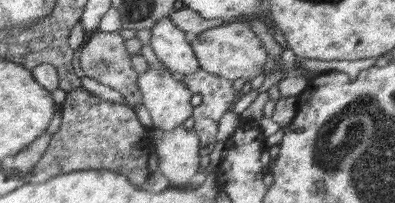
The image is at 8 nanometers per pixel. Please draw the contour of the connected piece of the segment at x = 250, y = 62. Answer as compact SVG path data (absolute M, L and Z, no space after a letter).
M243 20L227 22L195 36L193 38L193 52L196 53L197 59L201 63L201 70L233 81L237 78L244 78L246 82L251 82L255 76L261 74L264 63L268 64L268 60L274 58L270 57L270 48L266 48L266 40L262 40L262 36L258 36L258 32L254 32L254 28L250 27L250 23Z

